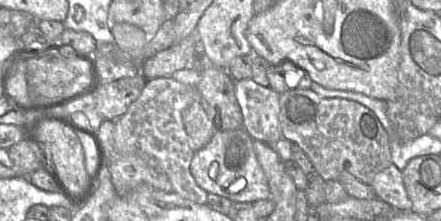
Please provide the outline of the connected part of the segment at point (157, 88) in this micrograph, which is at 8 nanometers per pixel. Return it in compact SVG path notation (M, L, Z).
M172 77L147 80L138 98L125 114L115 120L114 142L122 154L150 156L157 160L167 174L173 192L196 204L207 204L208 194L191 174L190 164L194 151L188 144L183 123L183 112L199 99L196 87L178 82Z

